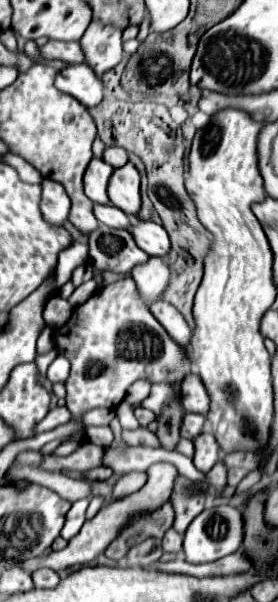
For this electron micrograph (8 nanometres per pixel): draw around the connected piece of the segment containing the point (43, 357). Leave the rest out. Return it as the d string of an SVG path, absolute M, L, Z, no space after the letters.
M52 348L50 352L46 352L46 354L40 354L40 356L34 360L34 362L40 366L40 376L42 376L42 378L46 376L46 368L50 366L50 362L52 362L56 356L58 356L58 350L56 350L56 348Z

